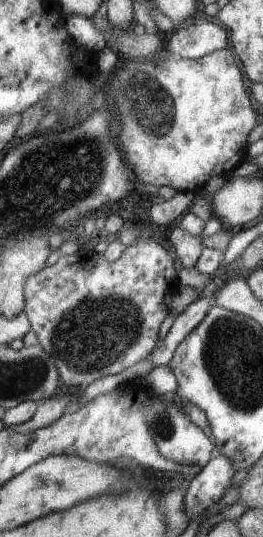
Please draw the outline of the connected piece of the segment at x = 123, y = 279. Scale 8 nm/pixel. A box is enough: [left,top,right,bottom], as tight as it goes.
[25,239,179,388]

